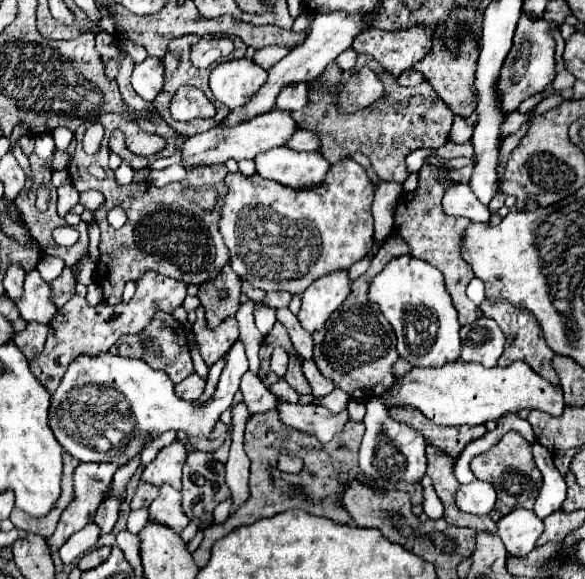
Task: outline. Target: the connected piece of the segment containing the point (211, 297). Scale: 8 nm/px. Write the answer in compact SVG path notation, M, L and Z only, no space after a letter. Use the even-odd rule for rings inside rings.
M224 267L216 279L202 283L198 289L198 299L206 309L206 323L208 327L218 327L226 317L232 317L240 303L242 281L232 271L232 267Z

